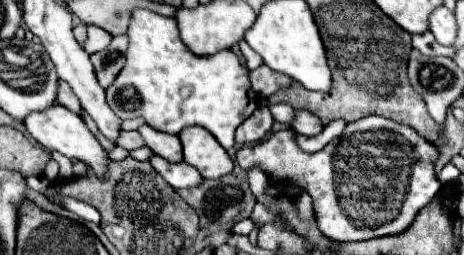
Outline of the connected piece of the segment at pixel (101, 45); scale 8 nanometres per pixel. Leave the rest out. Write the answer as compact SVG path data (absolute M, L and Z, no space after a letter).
M87 26L87 32L89 32L89 38L87 38L87 42L85 42L83 48L85 48L89 54L95 54L95 52L105 50L105 48L109 46L109 42L113 40L113 36L109 36L109 32L103 32L103 30L97 28L97 26Z

